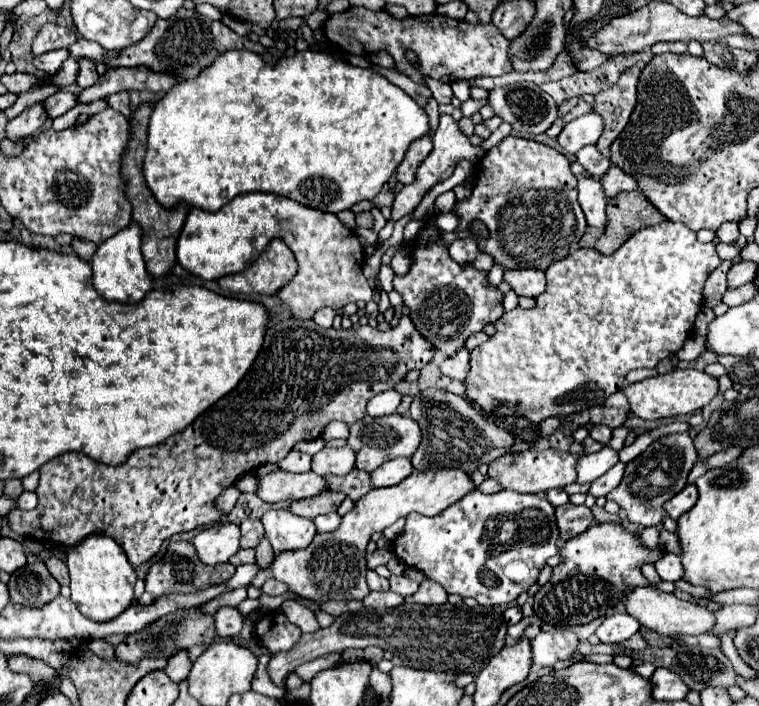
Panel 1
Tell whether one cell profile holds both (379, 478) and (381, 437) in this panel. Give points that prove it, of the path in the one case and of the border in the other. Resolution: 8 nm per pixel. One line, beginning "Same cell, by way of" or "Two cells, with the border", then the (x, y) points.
Two cells, with the border (370, 473), (373, 473), (386, 461), (394, 460), (398, 457), (410, 457)

